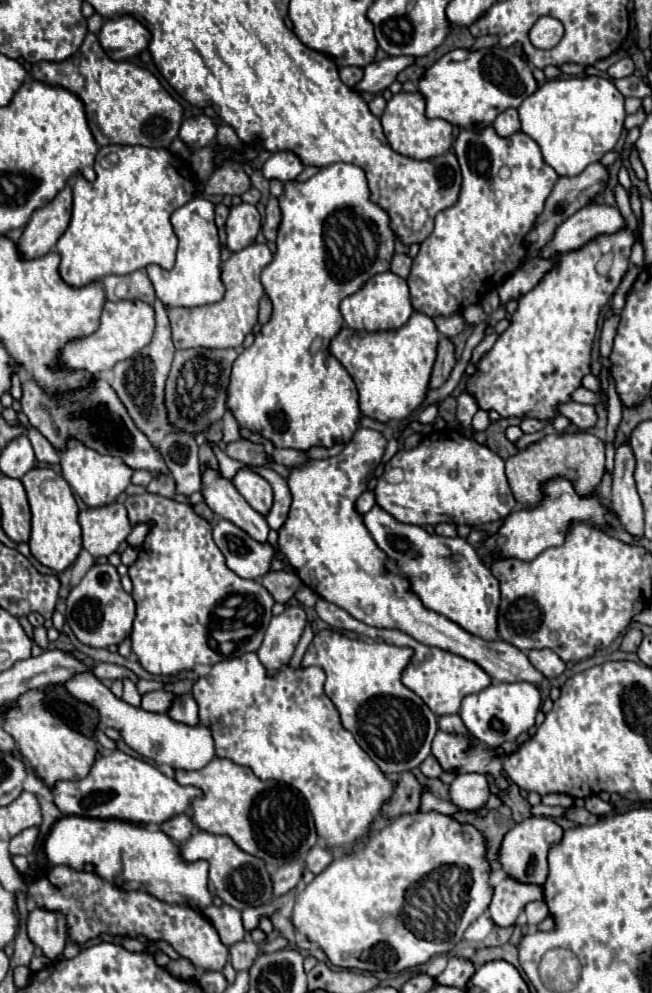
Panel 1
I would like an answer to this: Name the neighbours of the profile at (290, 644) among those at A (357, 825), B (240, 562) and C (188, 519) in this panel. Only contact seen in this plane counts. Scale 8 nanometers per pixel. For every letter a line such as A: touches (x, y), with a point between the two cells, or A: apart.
A: touches (265, 667)
B: apart
C: touches (265, 631)

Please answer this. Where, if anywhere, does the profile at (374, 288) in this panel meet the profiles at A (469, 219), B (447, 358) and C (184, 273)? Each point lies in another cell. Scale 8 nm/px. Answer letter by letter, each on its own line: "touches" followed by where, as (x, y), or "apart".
A: touches (410, 296)
B: apart
C: apart

